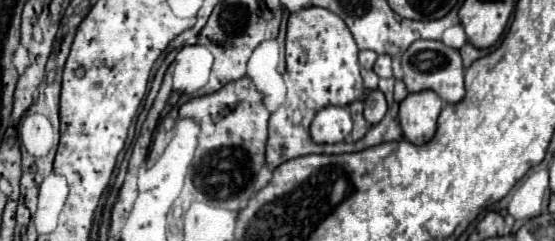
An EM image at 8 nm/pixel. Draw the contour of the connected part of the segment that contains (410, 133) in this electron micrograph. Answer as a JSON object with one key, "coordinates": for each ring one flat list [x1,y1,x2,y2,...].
{"coordinates":[[431,91,407,95,401,101,399,109,399,125,405,139,415,145,429,141,437,131,437,119,441,109,443,101]]}

